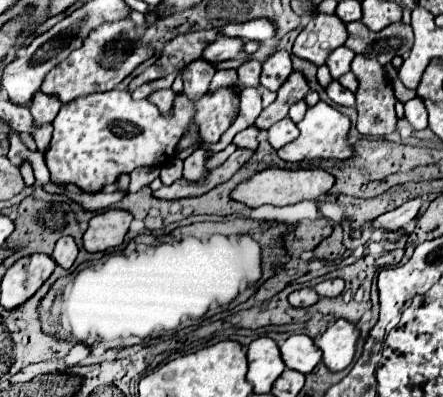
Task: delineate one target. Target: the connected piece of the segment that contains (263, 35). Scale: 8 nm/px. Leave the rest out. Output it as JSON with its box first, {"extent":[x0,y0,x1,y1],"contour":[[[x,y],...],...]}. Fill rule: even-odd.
{"extent":[222,17,276,41],"contour":[[[258,17],[256,21],[248,21],[248,23],[230,23],[222,27],[222,33],[228,37],[242,37],[246,41],[256,39],[256,41],[264,41],[276,35],[276,27],[270,25],[270,21],[266,17]]]}

